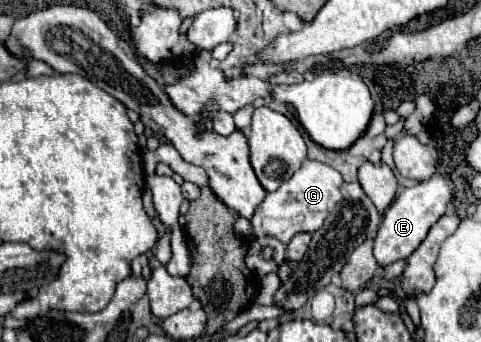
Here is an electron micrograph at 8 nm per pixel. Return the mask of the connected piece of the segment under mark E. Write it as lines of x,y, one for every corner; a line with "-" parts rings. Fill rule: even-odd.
435,174
433,178
419,182
415,186
403,188
399,196
393,200
393,204
385,210
381,218
381,226
375,236
373,256
379,262
379,266
385,268
401,258
409,258
425,240
429,228
445,214
447,204
451,202
451,196
453,196
453,184
441,174

